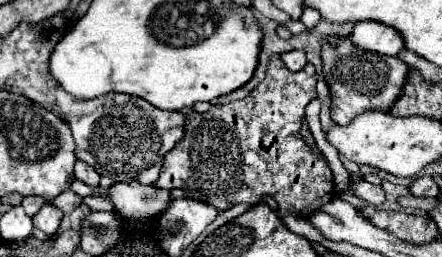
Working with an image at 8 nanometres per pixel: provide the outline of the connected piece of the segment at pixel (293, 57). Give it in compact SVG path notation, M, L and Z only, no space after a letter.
M289 51L289 53L283 53L281 59L283 59L283 63L287 65L289 71L301 71L301 69L305 67L305 63L307 63L303 51Z

